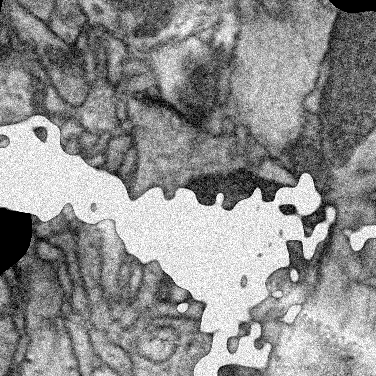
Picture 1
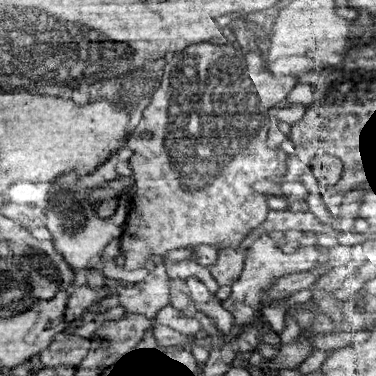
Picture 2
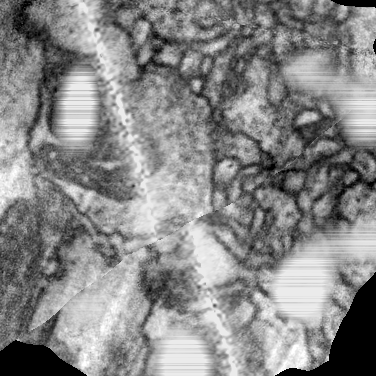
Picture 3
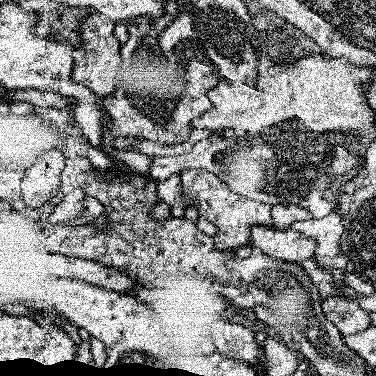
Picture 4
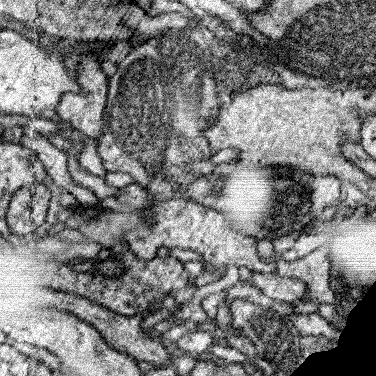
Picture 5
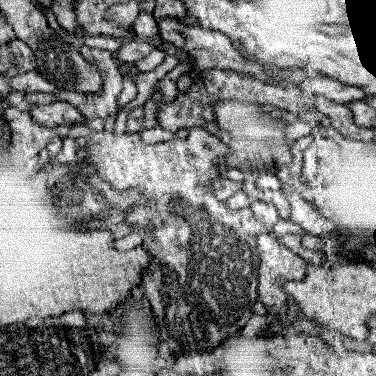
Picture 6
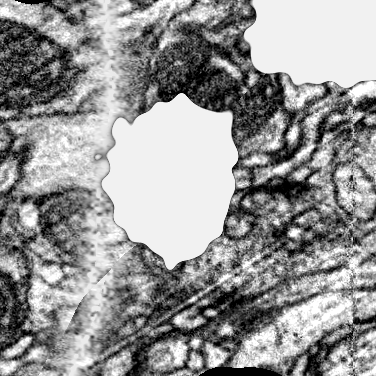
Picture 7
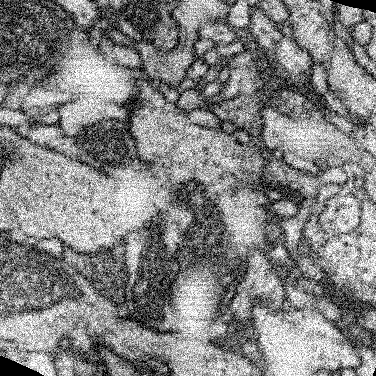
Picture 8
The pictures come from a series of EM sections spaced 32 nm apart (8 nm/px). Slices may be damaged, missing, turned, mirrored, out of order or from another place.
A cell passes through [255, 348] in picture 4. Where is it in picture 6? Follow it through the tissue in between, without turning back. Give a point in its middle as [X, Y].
[124, 14]

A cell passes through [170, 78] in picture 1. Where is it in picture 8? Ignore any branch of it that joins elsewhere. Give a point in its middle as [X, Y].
[90, 107]

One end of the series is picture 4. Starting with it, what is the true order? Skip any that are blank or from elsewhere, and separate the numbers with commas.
4, 7, 5, 6, 8, 1, 2, 3

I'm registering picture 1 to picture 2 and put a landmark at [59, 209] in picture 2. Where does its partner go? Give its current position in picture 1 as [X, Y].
[206, 52]

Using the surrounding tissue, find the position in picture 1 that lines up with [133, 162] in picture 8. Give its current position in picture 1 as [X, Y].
[201, 128]

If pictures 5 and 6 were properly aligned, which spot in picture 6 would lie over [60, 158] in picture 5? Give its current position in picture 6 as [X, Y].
[295, 215]

